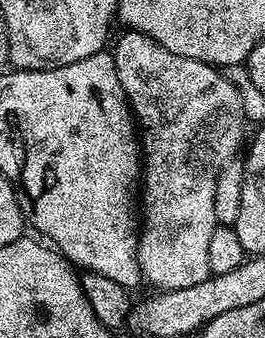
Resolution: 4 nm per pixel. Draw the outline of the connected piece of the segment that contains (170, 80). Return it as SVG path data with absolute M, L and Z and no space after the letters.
M127 29L121 32L111 57L116 63L124 98L132 108L142 148L140 274L160 291L186 289L190 285L198 285L198 281L206 281L210 274L210 237L214 237L214 229L218 225L214 217L214 185L220 170L231 159L237 158L240 142L241 147L245 142L242 97L223 70L194 61L194 57L170 53L170 49L146 37L146 33Z

